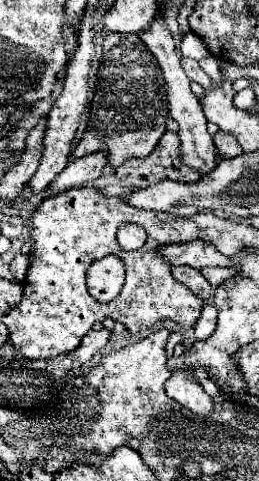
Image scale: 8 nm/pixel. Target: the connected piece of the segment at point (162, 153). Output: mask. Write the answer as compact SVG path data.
M166 131L155 150L147 158L133 158L117 168L117 178L123 186L143 188L161 180L197 182L199 170L189 168L181 158L181 142L175 132Z

